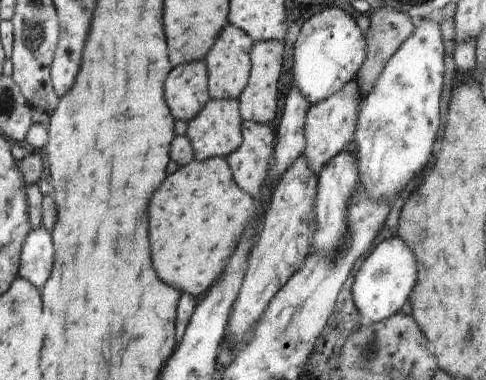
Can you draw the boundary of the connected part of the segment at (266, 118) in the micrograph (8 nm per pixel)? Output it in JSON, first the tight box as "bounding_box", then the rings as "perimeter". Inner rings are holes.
{"bounding_box":[239,41,285,124],"perimeter":[[[259,41],[251,49],[250,83],[239,97],[239,109],[244,120],[252,120],[261,124],[272,124],[278,111],[278,82],[284,65],[285,43],[282,41]]]}

